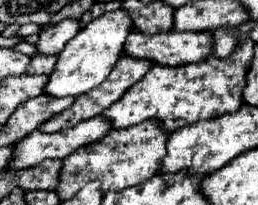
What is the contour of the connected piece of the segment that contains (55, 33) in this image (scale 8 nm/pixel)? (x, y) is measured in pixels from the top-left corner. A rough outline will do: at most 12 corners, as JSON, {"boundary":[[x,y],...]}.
{"boundary":[[76,18],[40,30],[42,54],[60,54],[74,38],[80,24]]}

